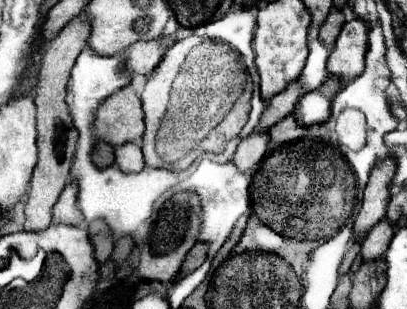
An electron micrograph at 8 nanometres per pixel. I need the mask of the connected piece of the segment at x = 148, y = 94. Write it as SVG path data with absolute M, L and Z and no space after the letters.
M194 37L176 41L162 57L160 65L152 71L152 75L146 81L146 87L140 95L142 99L142 111L144 111L144 123L146 131L142 137L142 153L148 167L162 167L164 161L154 151L154 137L158 131L158 125L166 113L166 103L170 97L172 81L178 75L178 69L182 67L182 61L190 53L190 45L194 45Z

